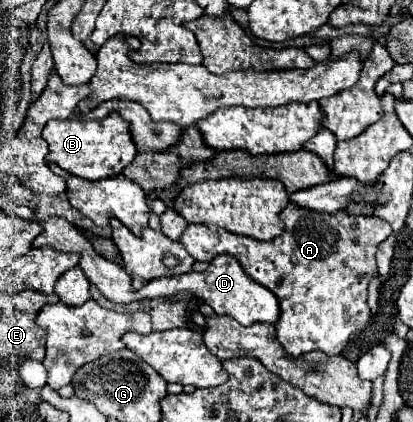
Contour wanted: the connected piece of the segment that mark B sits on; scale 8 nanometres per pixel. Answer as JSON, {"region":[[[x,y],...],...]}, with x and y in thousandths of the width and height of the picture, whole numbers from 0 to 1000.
{"region":[[[269,265],[259,280],[230,289],[196,289],[186,280],[119,284],[104,308],[104,327],[119,336],[119,365],[109,384],[133,384],[167,412],[206,427],[283,417],[332,370],[332,346],[317,327],[317,294],[303,289],[283,265]]]}

